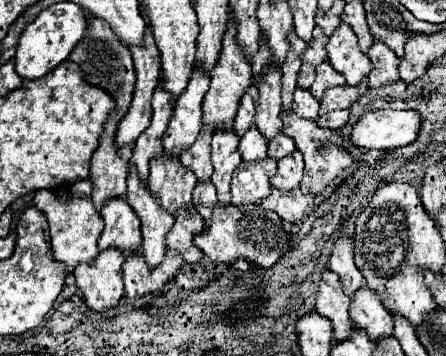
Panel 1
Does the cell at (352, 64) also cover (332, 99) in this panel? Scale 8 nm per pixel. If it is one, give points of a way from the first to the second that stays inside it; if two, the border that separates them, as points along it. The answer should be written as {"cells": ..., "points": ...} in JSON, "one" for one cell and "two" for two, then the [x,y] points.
{"cells":"two","points":[[346,84],[355,86],[358,85],[364,78],[367,78]]}

